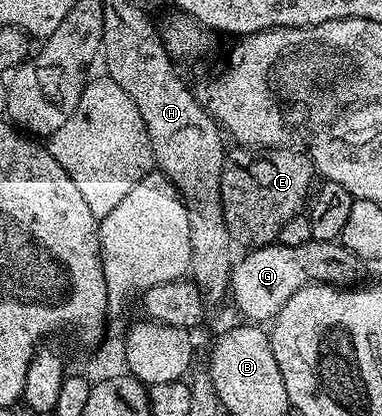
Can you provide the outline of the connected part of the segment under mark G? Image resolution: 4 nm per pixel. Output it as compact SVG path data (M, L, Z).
M277 241L271 246L258 246L247 251L244 259L237 261L232 268L230 302L236 305L241 319L252 324L268 324L276 313L298 292L307 286L323 284L337 288L348 288L360 278L362 263L354 252L350 252L339 241L307 242L290 248Z

